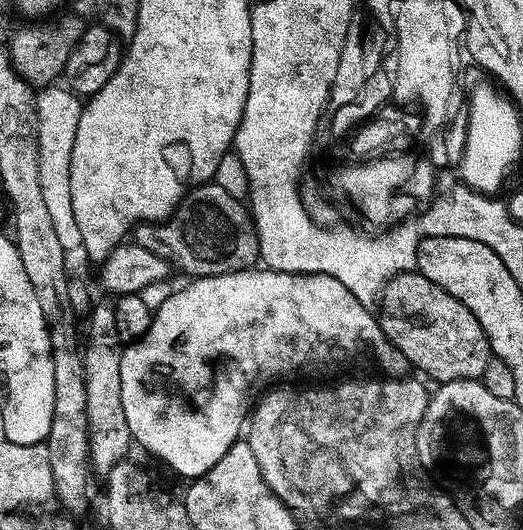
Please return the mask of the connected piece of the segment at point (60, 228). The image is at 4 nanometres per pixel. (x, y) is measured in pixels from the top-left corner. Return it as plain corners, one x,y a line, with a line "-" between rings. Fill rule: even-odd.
65,85
41,88
36,95
36,121
38,122
38,148
40,149
40,189
44,189
44,206
48,208
52,229
67,253
81,244
80,229
72,214
70,192
70,158
76,141
76,125
80,125
80,113
84,103

